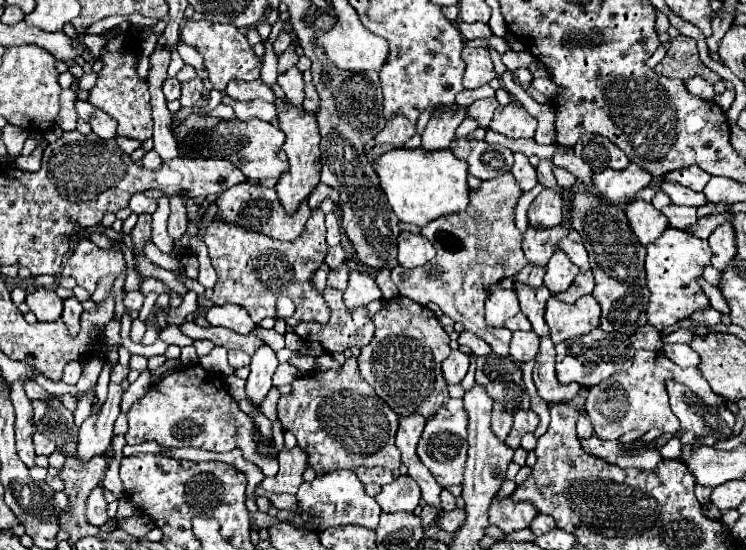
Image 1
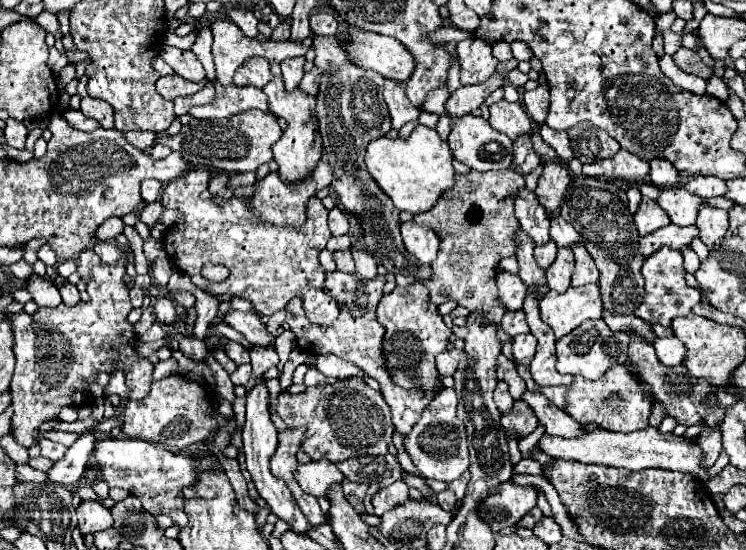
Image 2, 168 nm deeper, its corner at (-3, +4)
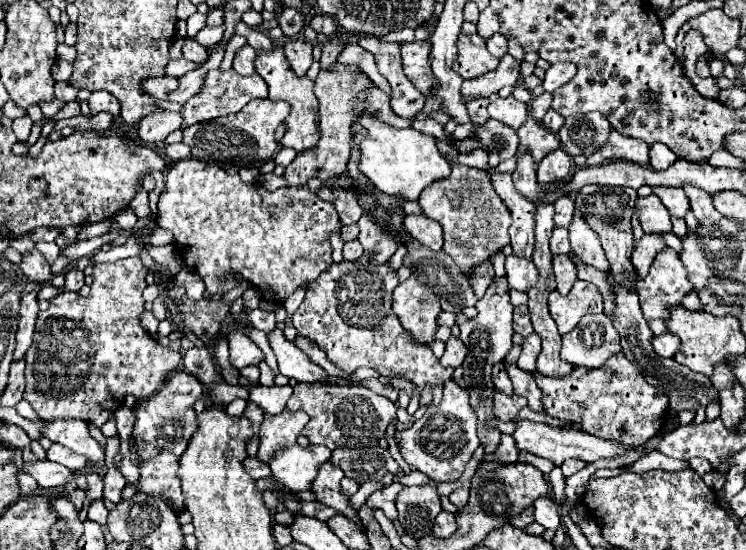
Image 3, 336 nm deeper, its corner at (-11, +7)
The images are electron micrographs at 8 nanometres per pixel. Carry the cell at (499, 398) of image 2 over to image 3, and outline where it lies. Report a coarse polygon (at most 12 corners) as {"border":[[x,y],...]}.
{"border":[[504,363],[492,367],[492,383],[498,391],[512,395],[512,383]]}

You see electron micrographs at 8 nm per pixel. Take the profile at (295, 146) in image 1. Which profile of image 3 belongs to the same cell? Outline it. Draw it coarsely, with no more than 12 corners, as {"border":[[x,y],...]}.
{"border":[[282,45],[258,51],[256,73],[286,101],[282,147],[316,147],[314,81],[296,77]]}

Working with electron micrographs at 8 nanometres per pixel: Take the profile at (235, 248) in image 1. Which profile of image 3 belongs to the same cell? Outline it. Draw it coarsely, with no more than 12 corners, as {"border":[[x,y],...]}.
{"border":[[192,157],[156,223],[210,295],[282,303],[332,265],[334,205]]}

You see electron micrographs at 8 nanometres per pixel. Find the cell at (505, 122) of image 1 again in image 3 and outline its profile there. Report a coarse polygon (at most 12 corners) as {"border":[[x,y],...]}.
{"border":[[514,97],[488,105],[492,119],[518,129],[526,121],[526,105]]}

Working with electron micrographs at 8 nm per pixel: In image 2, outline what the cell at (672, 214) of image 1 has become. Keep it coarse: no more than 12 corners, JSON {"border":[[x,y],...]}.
{"border":[[684,188],[656,200],[678,226],[696,222],[700,204],[726,208],[726,198],[700,200]]}

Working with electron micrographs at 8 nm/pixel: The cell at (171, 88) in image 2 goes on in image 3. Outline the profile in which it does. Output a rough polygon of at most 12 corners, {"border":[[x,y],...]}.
{"border":[[150,77],[144,91],[150,97],[166,101],[178,89],[174,77]]}

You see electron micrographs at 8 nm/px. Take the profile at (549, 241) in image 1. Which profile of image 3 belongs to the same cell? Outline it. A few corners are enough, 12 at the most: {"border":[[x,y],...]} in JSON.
{"border":[[528,151],[516,157],[514,185],[538,203],[536,163]]}

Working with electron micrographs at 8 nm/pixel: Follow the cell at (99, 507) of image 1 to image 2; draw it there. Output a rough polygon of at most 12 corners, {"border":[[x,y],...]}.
{"border":[[100,500],[76,508],[82,534],[112,526],[112,514]]}

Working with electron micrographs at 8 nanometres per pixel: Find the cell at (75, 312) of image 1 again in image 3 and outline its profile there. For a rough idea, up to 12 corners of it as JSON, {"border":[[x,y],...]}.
{"border":[[78,269],[66,271],[66,291],[80,291],[84,273]]}

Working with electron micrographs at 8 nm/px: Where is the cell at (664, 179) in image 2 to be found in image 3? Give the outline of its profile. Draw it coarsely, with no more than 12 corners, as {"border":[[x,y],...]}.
{"border":[[664,143],[650,145],[650,167],[668,169],[678,159]]}

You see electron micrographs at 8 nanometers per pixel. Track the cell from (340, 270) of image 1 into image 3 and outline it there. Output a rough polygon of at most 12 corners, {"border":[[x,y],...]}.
{"border":[[356,239],[344,245],[344,259],[360,259],[364,249]]}

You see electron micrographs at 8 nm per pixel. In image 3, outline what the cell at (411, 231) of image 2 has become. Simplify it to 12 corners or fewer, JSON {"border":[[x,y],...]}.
{"border":[[406,215],[410,235],[432,251],[442,249],[442,229],[424,215]]}

